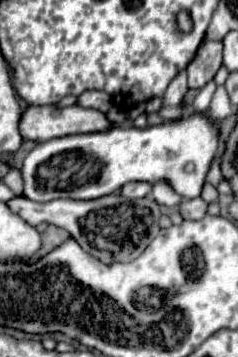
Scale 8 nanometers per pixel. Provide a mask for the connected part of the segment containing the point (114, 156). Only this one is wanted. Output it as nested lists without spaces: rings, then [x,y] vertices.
[[[204,115],[156,127],[116,127],[104,133],[68,135],[38,143],[22,163],[24,197],[36,203],[54,199],[98,199],[116,193],[130,181],[156,183],[166,179],[174,191],[186,199],[198,197],[206,181],[208,167],[218,149],[218,129]]]

